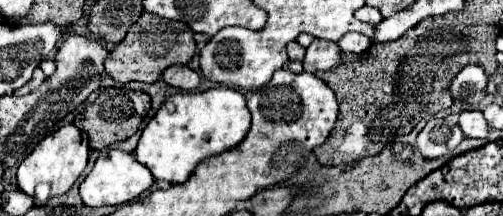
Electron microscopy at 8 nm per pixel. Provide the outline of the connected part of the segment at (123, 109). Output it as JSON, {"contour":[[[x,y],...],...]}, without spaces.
{"contour":[[[131,90],[127,96],[111,96],[111,98],[101,92],[97,96],[97,100],[89,108],[85,108],[81,120],[75,118],[75,126],[81,128],[81,130],[85,130],[89,134],[89,146],[91,146],[91,150],[103,150],[105,146],[109,146],[113,142],[127,140],[129,134],[137,132],[143,116],[147,116],[149,110],[151,110],[151,98],[145,92]]]}

